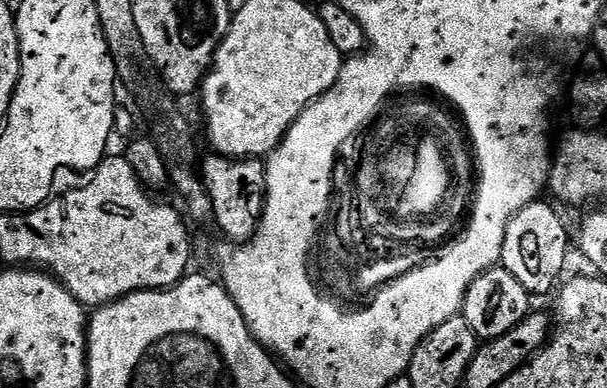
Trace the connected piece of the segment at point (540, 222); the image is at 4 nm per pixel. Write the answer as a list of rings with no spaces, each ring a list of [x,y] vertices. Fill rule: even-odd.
[[[542,203],[524,206],[510,219],[500,257],[501,267],[508,269],[516,282],[520,282],[520,286],[524,286],[524,290],[535,297],[542,296],[545,292],[553,293],[559,283],[558,275],[561,274],[562,267],[567,267],[568,264],[568,239],[564,229],[551,205]]]

